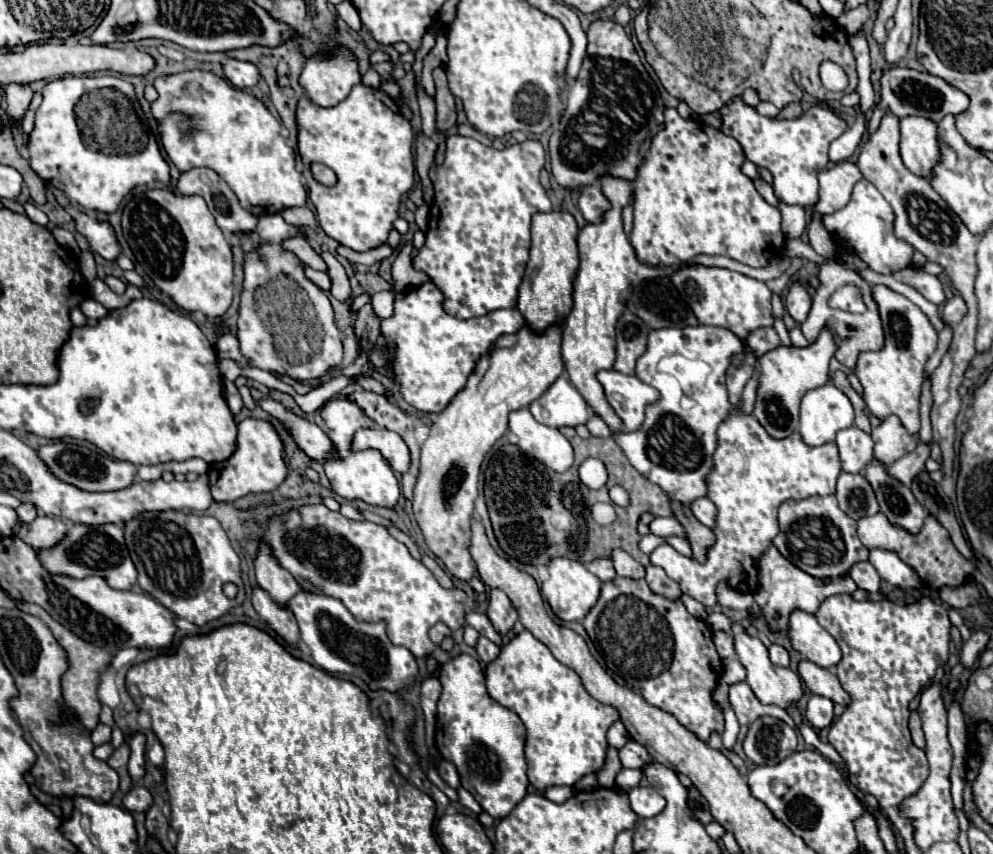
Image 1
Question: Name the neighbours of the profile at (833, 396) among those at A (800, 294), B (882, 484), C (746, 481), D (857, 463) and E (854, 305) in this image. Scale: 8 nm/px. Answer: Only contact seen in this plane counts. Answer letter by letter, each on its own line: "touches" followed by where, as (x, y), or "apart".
A: apart
B: apart
C: touches (812, 445)
D: touches (842, 429)
E: apart

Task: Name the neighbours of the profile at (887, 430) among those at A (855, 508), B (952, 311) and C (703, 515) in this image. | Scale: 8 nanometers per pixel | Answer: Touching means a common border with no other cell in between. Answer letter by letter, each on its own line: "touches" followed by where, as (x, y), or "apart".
A: apart
B: apart
C: apart

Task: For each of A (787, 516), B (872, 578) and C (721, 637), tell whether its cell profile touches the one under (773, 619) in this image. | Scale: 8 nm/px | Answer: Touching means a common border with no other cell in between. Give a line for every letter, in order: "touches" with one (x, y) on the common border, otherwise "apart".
A: touches (804, 569)
B: touches (853, 580)
C: apart

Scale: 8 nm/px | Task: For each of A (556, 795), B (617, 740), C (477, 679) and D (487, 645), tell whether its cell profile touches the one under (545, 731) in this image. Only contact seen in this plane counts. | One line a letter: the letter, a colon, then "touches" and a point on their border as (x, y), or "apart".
A: touches (558, 785)
B: touches (607, 731)
C: touches (519, 719)
D: touches (495, 658)

